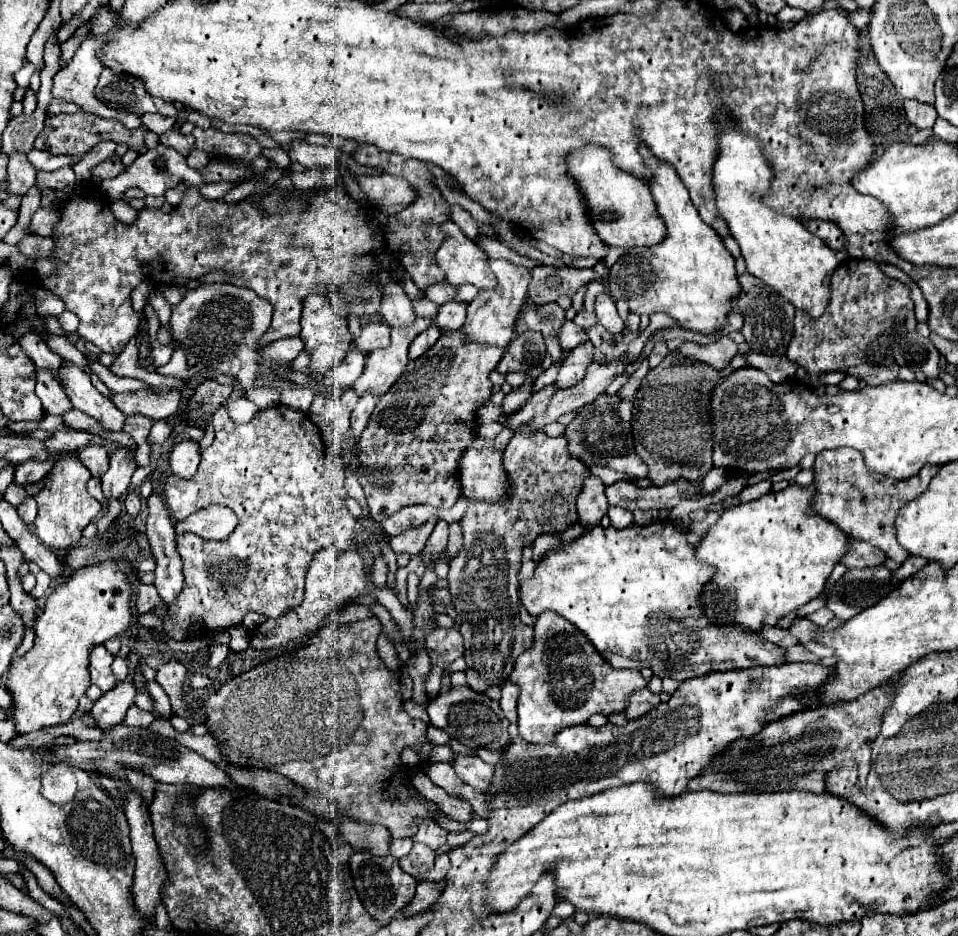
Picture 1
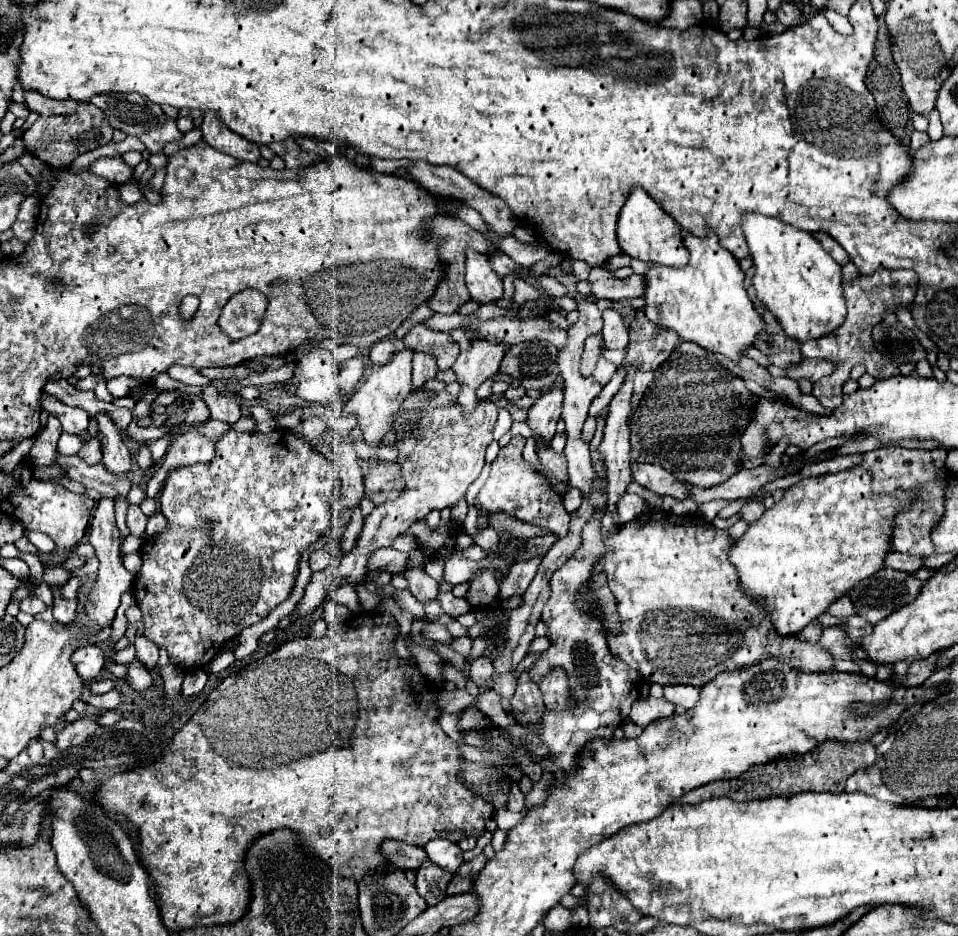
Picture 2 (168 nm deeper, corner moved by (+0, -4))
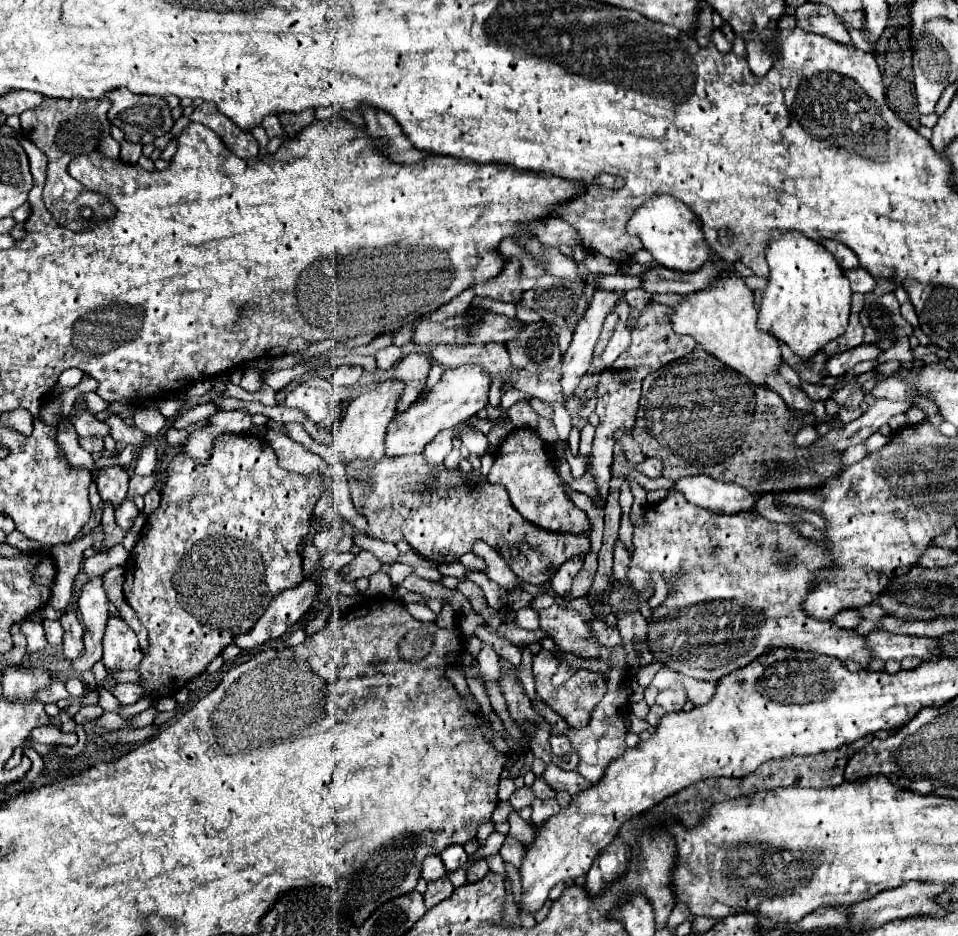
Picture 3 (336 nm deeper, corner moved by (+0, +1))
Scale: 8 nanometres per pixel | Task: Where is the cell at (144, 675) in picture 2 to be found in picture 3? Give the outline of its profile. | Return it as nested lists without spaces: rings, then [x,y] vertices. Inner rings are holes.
[[[110,615],[102,637],[102,663],[106,669],[136,669],[142,661],[142,649],[132,629],[118,617]]]

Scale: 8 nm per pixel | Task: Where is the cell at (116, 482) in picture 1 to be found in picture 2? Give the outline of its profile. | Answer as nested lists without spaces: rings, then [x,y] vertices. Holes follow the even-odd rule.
[[[102,496],[102,500],[98,502],[98,506],[94,510],[94,520],[92,520],[92,526],[90,526],[90,538],[88,540],[96,548],[96,558],[100,560],[100,568],[98,568],[98,580],[96,580],[96,584],[90,592],[90,598],[86,602],[86,614],[92,622],[106,628],[114,620],[116,608],[120,606],[122,592],[126,592],[134,582],[134,574],[130,574],[122,564],[120,530],[118,530],[116,520],[114,520],[114,500],[112,498]]]

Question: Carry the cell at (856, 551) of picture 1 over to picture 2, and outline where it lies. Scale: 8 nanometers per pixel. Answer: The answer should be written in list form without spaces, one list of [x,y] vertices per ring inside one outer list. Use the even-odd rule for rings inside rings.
[[[888,552],[884,558],[884,568],[894,568],[894,570],[904,570],[904,572],[914,572],[922,568],[922,558],[900,554],[900,552]]]

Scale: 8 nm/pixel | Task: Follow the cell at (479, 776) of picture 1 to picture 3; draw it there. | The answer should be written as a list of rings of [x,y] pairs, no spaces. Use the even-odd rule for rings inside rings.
[[[522,787],[522,789],[516,789],[516,805],[512,805],[516,811],[520,811],[522,807],[528,807],[528,805],[532,805],[532,801],[534,801],[536,797],[534,797],[534,793],[532,793],[532,789],[530,787]]]

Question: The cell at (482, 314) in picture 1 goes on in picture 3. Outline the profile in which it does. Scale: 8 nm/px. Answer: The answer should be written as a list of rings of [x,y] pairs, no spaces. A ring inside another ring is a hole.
[[[464,365],[456,369],[444,371],[442,379],[434,385],[434,389],[424,397],[410,405],[408,411],[398,413],[386,431],[386,457],[402,457],[412,453],[422,453],[424,447],[444,429],[452,429],[456,423],[476,415],[480,409],[488,405],[490,377],[476,365]]]

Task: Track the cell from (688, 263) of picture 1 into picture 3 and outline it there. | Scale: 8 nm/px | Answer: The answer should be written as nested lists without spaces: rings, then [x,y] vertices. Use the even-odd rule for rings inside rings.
[[[726,273],[712,287],[686,295],[672,317],[672,325],[678,335],[694,337],[694,341],[712,357],[736,369],[752,383],[766,385],[766,377],[778,375],[782,353],[780,343],[772,335],[760,333],[756,321],[758,311],[754,307],[754,295],[738,273]]]

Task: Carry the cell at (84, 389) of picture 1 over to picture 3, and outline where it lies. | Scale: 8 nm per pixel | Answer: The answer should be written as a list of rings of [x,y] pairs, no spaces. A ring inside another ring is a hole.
[[[108,467],[100,469],[98,479],[98,493],[104,503],[110,503],[114,509],[126,501],[128,491],[128,473],[122,467]]]

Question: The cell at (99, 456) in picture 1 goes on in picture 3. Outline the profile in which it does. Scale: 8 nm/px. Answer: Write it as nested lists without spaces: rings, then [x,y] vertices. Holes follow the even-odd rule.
[[[80,437],[80,445],[88,451],[88,453],[100,453],[104,449],[104,443],[100,437]]]

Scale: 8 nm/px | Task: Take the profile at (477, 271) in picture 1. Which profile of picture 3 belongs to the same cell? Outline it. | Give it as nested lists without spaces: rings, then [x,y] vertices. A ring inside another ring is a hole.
[[[508,259],[504,265],[504,273],[500,273],[492,281],[478,283],[472,289],[478,297],[488,297],[488,299],[506,301],[506,303],[518,303],[524,293],[520,287],[520,261]]]

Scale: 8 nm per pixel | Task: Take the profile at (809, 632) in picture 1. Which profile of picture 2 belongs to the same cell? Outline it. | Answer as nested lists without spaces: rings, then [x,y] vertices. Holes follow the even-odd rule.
[[[824,628],[818,644],[820,644],[824,650],[828,650],[834,658],[844,658],[844,660],[864,658],[864,652],[860,650],[860,646],[850,648],[846,638],[848,638],[848,636],[846,636],[840,628]]]

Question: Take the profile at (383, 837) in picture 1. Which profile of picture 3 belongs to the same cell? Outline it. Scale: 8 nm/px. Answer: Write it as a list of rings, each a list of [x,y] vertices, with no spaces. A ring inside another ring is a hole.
[[[432,855],[432,857],[428,857],[424,861],[424,865],[422,865],[422,877],[426,881],[438,881],[438,879],[442,879],[446,875],[448,875],[448,871],[446,871],[446,867],[444,867],[444,863],[442,863],[440,857]]]

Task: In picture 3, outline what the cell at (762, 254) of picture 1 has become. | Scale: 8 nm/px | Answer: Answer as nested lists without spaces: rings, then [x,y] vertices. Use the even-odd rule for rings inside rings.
[[[776,231],[772,235],[772,241],[766,245],[766,259],[770,265],[770,279],[758,313],[758,329],[774,335],[778,341],[786,343],[800,359],[806,361],[820,353],[826,343],[844,335],[850,319],[850,299],[852,299],[850,281],[844,277],[832,253],[828,253],[820,243],[808,241],[802,233],[796,231],[786,233]]]

